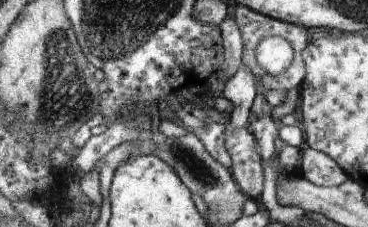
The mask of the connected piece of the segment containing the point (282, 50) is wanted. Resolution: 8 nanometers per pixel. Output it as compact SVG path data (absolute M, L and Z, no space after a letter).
M268 37L257 46L256 56L260 65L275 76L293 63L293 47L282 37Z

